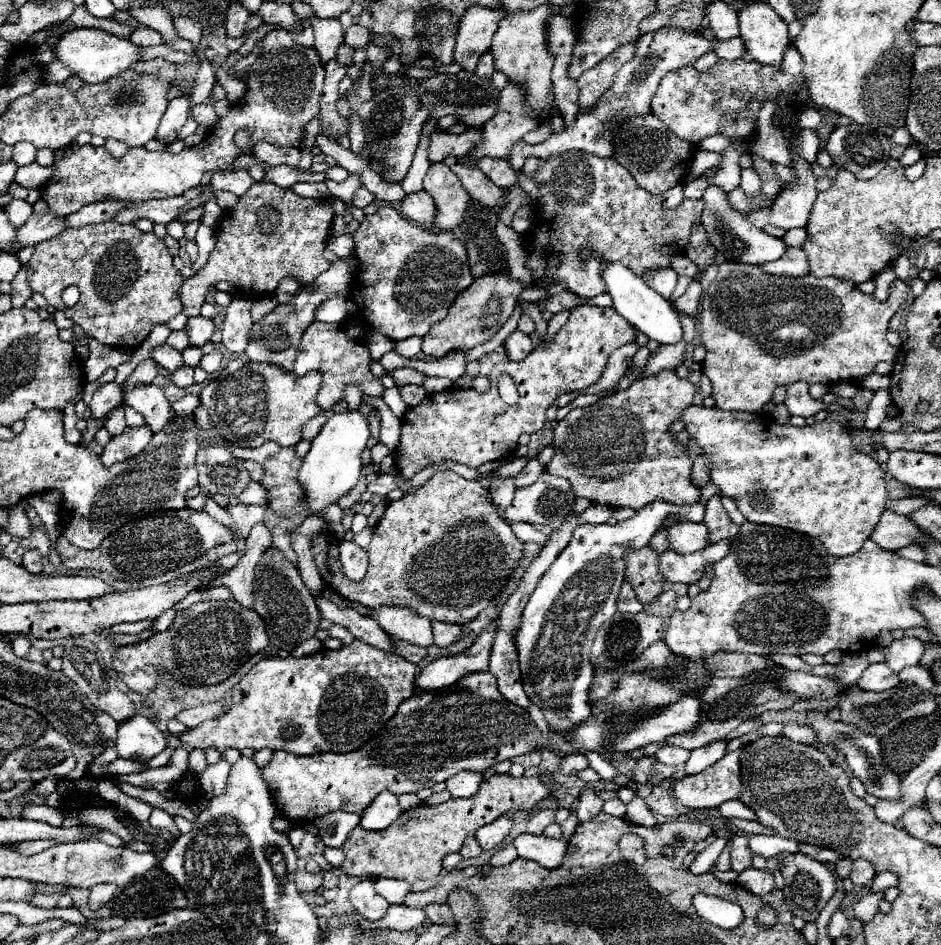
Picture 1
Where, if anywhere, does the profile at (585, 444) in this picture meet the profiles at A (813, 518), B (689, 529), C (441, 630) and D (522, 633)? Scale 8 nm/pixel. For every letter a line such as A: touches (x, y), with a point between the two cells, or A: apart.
A: touches (685, 409)
B: apart
C: apart
D: touches (667, 502)

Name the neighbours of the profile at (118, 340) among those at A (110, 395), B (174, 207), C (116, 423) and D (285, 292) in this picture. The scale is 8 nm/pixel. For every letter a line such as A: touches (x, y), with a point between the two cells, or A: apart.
A: apart
B: touches (123, 223)
C: apart
D: apart

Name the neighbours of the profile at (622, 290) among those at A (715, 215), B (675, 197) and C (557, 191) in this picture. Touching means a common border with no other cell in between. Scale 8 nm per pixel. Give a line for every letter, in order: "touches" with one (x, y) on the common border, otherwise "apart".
A: apart
B: apart
C: touches (619, 262)

